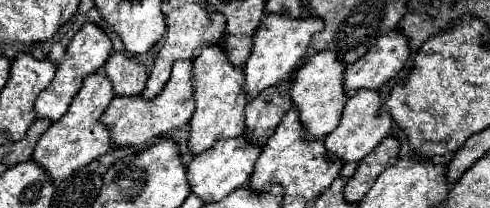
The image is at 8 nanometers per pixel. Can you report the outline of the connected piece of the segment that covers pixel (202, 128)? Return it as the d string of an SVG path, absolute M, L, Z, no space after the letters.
M208 45L192 61L192 87L196 109L190 119L190 137L188 147L192 155L200 155L216 145L220 139L240 137L244 131L244 107L246 99L240 95L240 83L244 83L244 73L238 67L232 67L220 49L220 45Z

